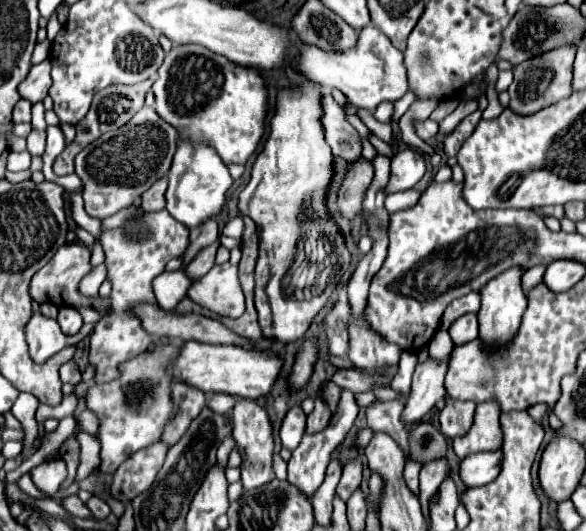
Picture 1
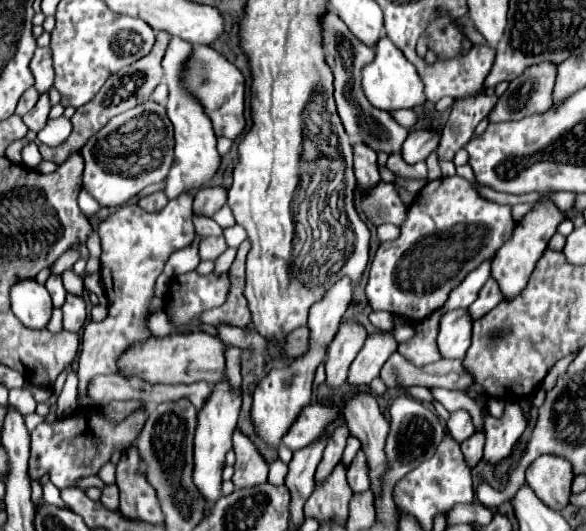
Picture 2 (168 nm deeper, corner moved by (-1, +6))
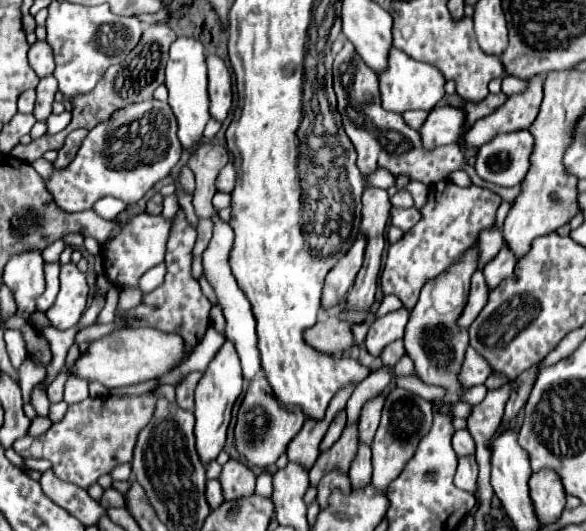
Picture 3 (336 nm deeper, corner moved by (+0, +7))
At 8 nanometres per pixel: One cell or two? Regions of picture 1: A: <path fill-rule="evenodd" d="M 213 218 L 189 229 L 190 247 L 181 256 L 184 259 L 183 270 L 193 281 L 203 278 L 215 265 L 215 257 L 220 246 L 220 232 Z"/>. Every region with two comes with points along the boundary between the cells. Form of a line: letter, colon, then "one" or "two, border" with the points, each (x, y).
A: two, border (218, 239), (203, 247), (183, 267)

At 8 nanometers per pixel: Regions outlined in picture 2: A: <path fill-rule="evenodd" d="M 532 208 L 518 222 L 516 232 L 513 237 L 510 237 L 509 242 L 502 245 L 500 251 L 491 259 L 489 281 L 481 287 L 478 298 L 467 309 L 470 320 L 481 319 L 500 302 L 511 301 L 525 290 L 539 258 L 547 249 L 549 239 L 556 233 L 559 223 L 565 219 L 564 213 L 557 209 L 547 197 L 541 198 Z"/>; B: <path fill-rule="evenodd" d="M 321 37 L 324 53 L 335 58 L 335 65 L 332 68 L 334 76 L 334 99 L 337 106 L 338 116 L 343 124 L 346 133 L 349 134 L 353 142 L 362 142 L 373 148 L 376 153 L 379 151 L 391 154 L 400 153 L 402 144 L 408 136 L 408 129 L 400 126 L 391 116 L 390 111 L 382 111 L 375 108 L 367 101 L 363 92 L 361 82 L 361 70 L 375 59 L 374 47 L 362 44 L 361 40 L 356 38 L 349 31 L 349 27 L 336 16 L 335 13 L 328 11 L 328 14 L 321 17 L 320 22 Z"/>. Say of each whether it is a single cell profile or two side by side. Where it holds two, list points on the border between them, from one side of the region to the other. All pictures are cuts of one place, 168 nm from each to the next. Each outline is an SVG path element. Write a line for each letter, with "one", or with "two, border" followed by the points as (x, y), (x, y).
A: two, border (489, 277), (495, 281), (499, 288), (502, 300)
B: one

